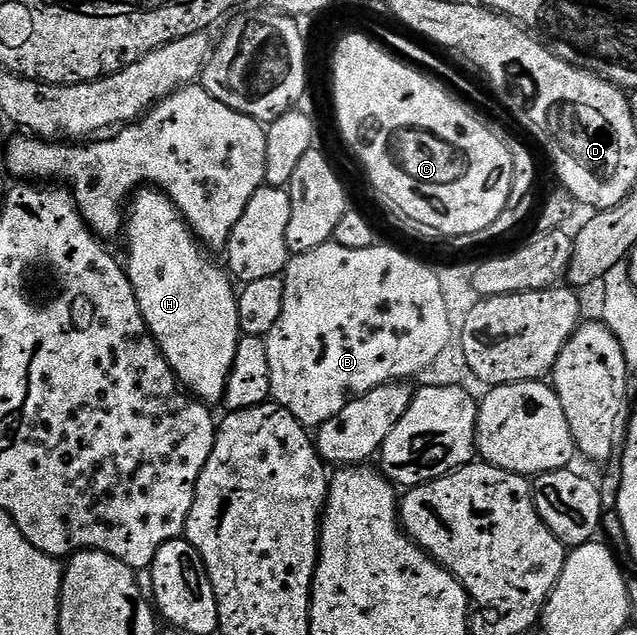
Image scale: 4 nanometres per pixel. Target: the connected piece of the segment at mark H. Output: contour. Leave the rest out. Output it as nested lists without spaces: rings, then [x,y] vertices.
[[[155,187],[141,188],[131,198],[126,237],[127,233],[126,272],[152,338],[191,396],[205,403],[223,402],[242,336],[233,278],[208,258],[209,250],[189,229],[176,204]]]

